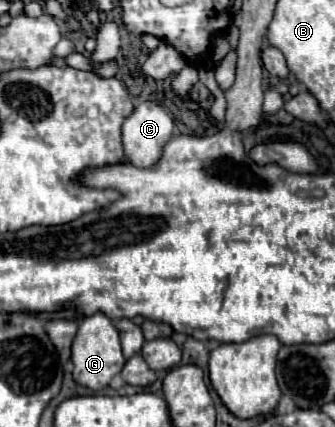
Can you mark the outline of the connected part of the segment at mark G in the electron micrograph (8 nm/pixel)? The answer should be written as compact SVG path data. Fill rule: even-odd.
M94 313L92 317L86 317L80 323L72 347L72 363L74 363L74 373L72 373L74 381L92 391L102 391L104 387L108 387L112 377L122 371L122 367L126 365L126 357L122 355L118 331L106 315Z

